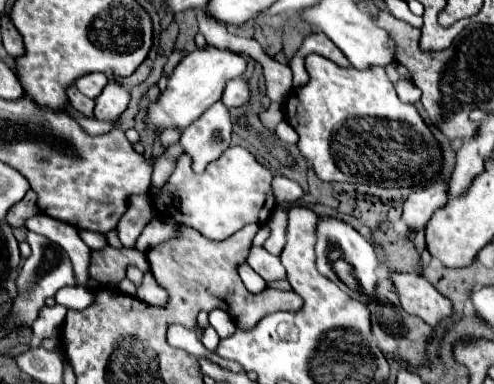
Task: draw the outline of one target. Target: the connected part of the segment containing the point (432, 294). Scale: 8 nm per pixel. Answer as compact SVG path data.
M393 269L387 271L387 279L395 283L403 311L421 317L433 329L437 329L445 319L453 315L451 301L443 297L427 279L413 273L397 273Z

